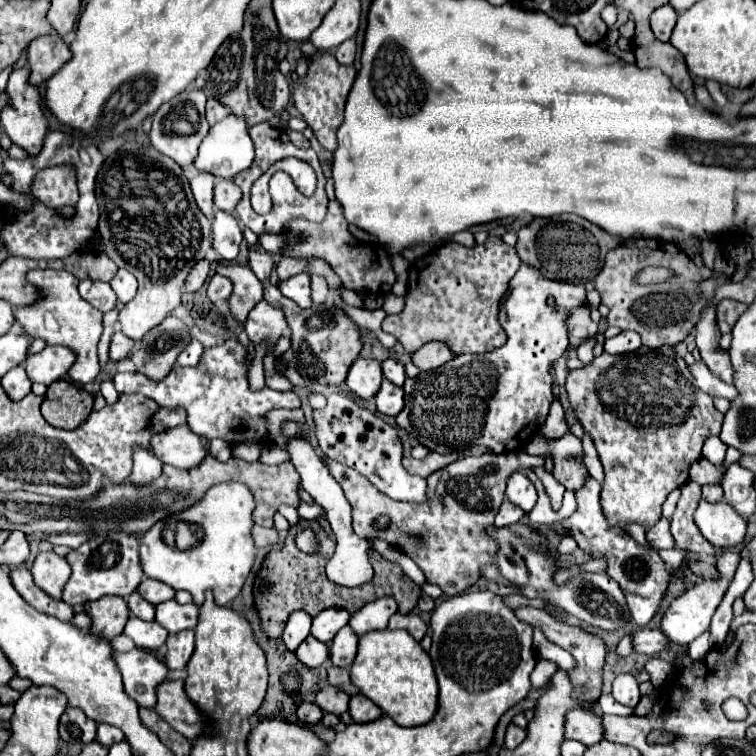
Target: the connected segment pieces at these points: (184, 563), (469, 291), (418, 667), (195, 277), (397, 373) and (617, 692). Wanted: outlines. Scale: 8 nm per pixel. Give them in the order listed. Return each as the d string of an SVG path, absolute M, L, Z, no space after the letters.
M220 483L210 487L202 501L170 517L174 521L186 521L190 525L196 525L202 531L204 539L196 547L180 551L176 549L174 543L170 545L164 539L162 532L166 522L157 522L140 540L140 559L144 573L152 579L168 583L176 591L178 589L190 591L196 605L204 601L204 593L208 589L214 591L218 605L230 605L242 591L244 581L256 559L256 545L252 539L254 507L256 507L254 495L244 483Z
M488 237L486 243L474 247L446 243L430 251L428 255L416 259L410 265L410 283L408 283L408 293L404 297L406 303L404 311L400 315L386 317L382 323L382 331L394 335L408 353L414 353L416 349L420 349L430 341L448 343L454 355L494 351L506 343L506 333L498 323L498 309L502 297L508 291L510 277L518 271L518 267L520 267L520 257L516 257L514 247L502 243L502 239L498 237Z
M404 629L370 631L362 635L356 661L350 667L350 675L352 675L352 683L362 693L350 699L350 715L356 723L374 721L384 711L398 725L416 727L432 721L432 717L438 711L438 681L436 681L432 659L420 647L420 643Z
M202 259L202 261L198 261L198 263L192 267L192 271L188 273L184 289L186 289L188 293L194 293L194 291L198 291L198 289L204 285L204 281L206 281L206 277L208 277L208 271L210 271L210 263L208 263L208 259Z
M386 359L382 363L382 373L388 381L396 383L396 385L404 385L404 365L396 359Z
M622 673L614 679L612 683L612 697L628 707L636 707L640 701L640 691L638 691L638 683L630 673Z

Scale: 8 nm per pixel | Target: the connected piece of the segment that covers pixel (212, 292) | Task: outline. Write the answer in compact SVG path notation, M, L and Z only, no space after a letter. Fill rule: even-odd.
M214 275L208 283L208 297L212 303L224 303L232 295L232 281L222 275Z

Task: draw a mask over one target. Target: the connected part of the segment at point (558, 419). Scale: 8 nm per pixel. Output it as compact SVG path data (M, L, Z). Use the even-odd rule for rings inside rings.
M558 399L552 403L550 415L548 415L548 419L544 421L544 425L542 425L540 431L542 431L542 435L544 435L546 439L558 439L558 437L562 437L564 433L570 431L568 425L566 425L566 421L564 421L564 409L560 407L560 401L558 401Z

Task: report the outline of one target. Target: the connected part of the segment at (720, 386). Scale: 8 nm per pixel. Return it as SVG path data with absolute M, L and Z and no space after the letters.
M694 363L690 365L690 373L694 375L698 389L712 395L712 397L724 397L728 401L732 401L732 397L736 395L736 389L732 389L732 385L724 383L720 377L712 375L710 369L704 363Z

